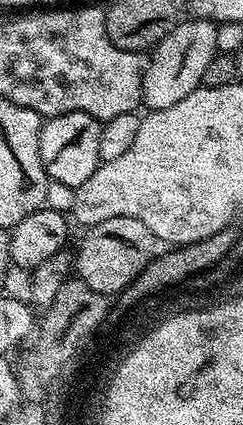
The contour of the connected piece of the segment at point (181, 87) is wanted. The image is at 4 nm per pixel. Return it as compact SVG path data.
M200 18L182 19L173 25L172 30L157 43L156 48L152 49L150 56L153 57L148 57L145 66L144 77L141 79L141 97L146 109L157 111L175 106L176 102L181 102L183 98L202 85L203 70L207 70L207 66L211 63L211 58L218 55L217 43L215 42L216 33L217 24L212 20L202 20Z

